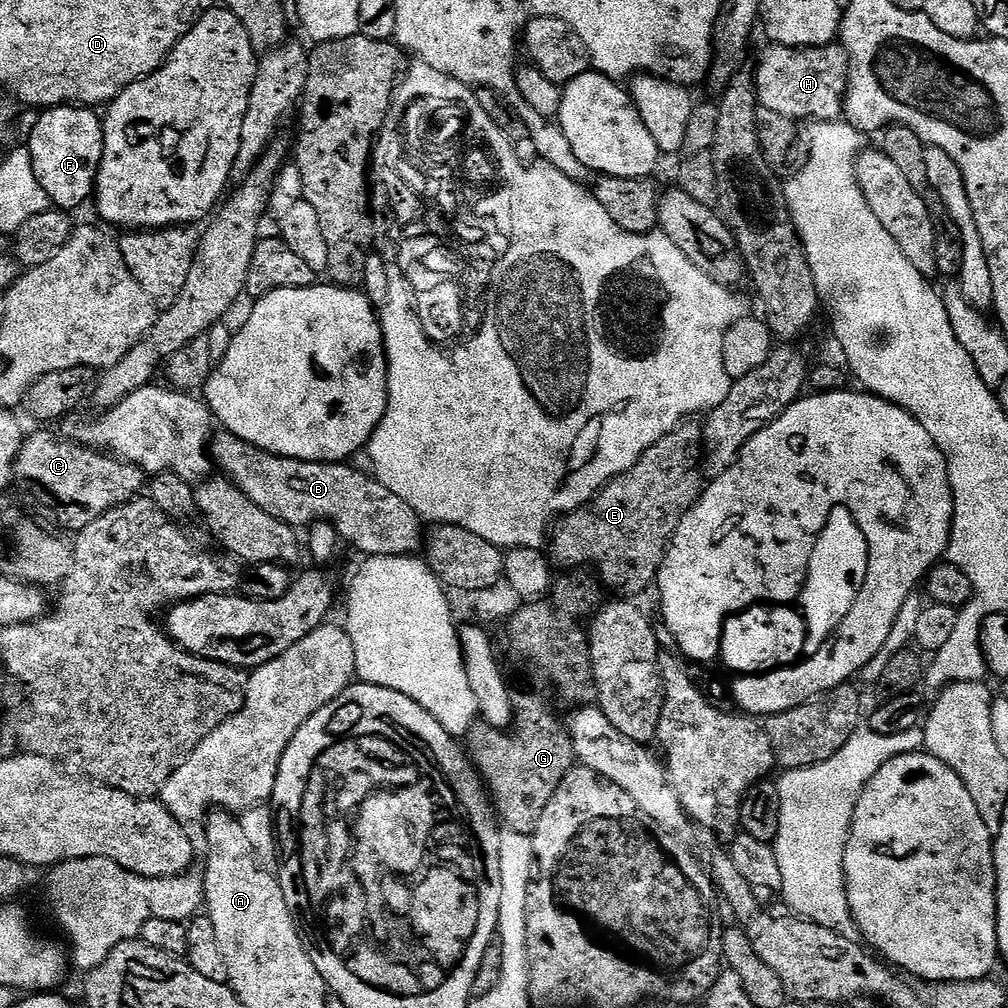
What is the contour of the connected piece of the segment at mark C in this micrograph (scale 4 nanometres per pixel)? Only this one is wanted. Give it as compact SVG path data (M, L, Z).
M52 432L25 435L12 467L12 479L21 493L38 501L64 530L90 526L112 508L132 503L146 488L146 473L137 464Z

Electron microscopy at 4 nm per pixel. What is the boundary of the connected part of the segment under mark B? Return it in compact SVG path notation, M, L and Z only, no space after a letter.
M223 430L211 437L209 456L228 481L238 486L254 506L262 506L270 518L278 518L297 530L320 521L330 523L345 545L353 544L365 557L411 557L421 551L421 517L394 490L386 490L375 475L359 472L351 468L351 463L323 464L275 456Z

